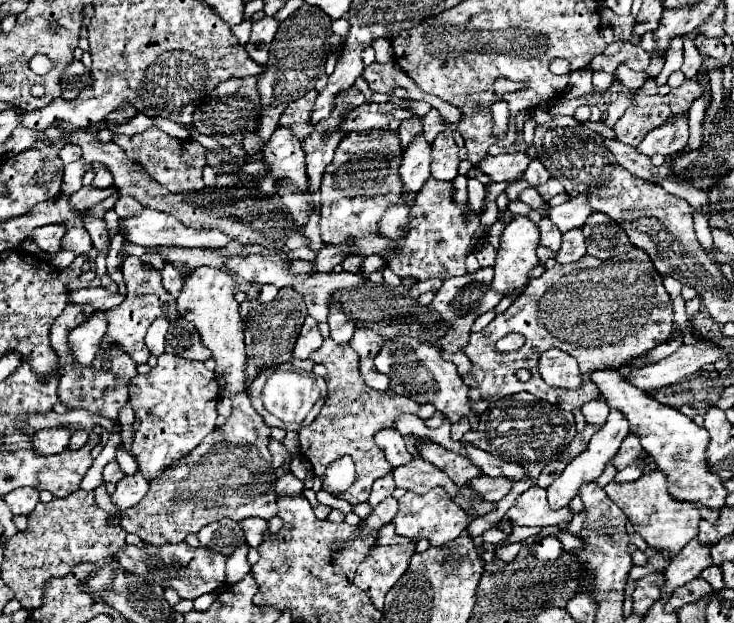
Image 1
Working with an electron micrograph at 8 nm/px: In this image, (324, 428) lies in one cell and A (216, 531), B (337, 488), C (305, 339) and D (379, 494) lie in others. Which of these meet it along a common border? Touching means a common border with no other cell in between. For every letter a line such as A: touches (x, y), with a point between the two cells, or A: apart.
A: apart
B: touches (355, 470)
C: touches (316, 349)
D: touches (373, 482)

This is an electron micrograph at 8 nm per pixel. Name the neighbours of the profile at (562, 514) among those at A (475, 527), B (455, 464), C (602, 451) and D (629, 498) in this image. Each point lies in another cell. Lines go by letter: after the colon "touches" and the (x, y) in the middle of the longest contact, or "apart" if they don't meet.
A: touches (516, 500)
B: apart
C: touches (550, 504)
D: apart

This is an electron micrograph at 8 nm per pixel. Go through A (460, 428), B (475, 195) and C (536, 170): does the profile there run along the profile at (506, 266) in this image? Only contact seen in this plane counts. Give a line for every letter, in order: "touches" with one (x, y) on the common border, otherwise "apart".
A: apart
B: apart
C: apart

